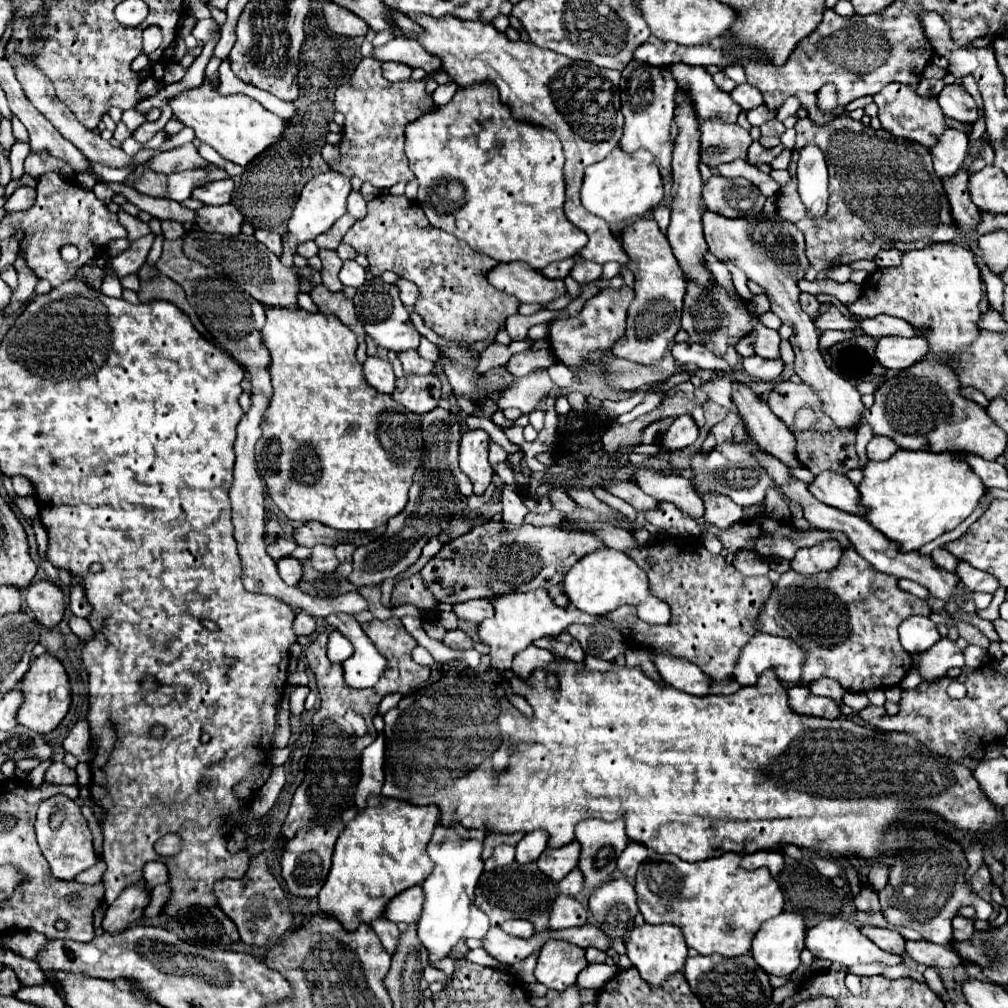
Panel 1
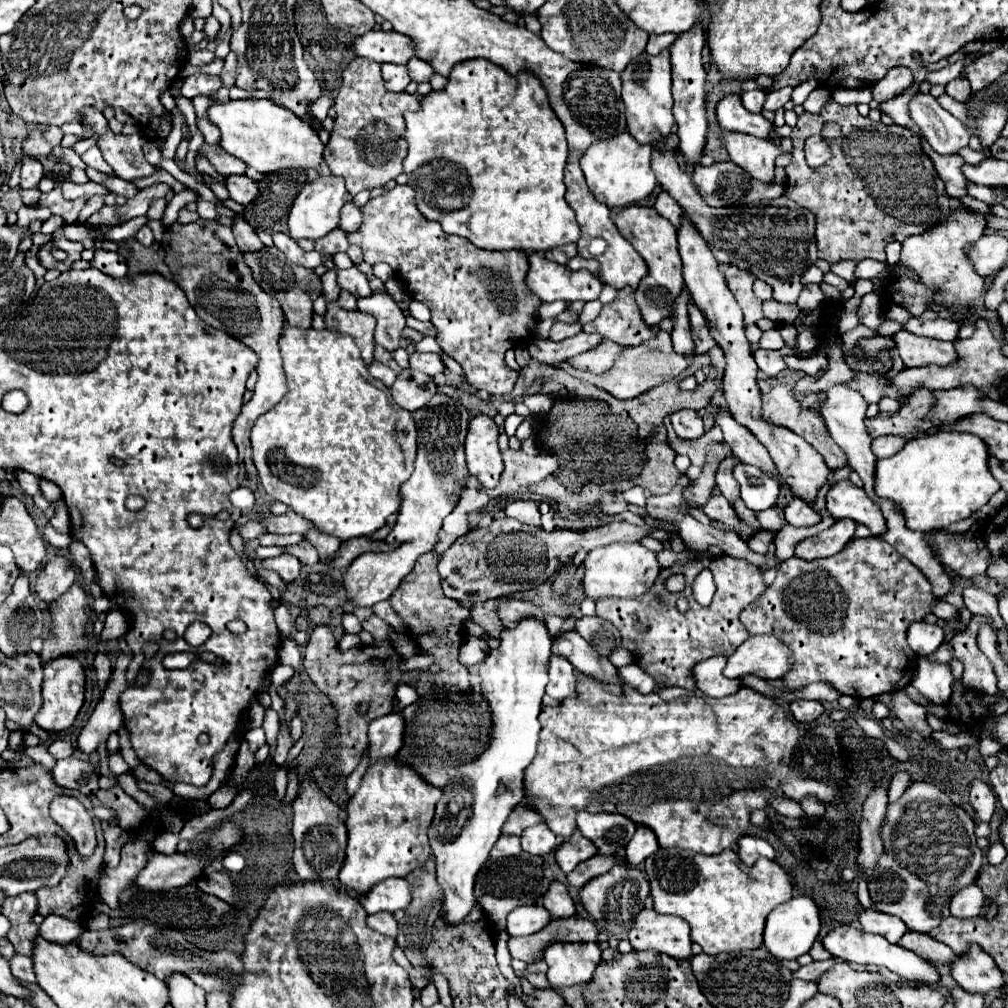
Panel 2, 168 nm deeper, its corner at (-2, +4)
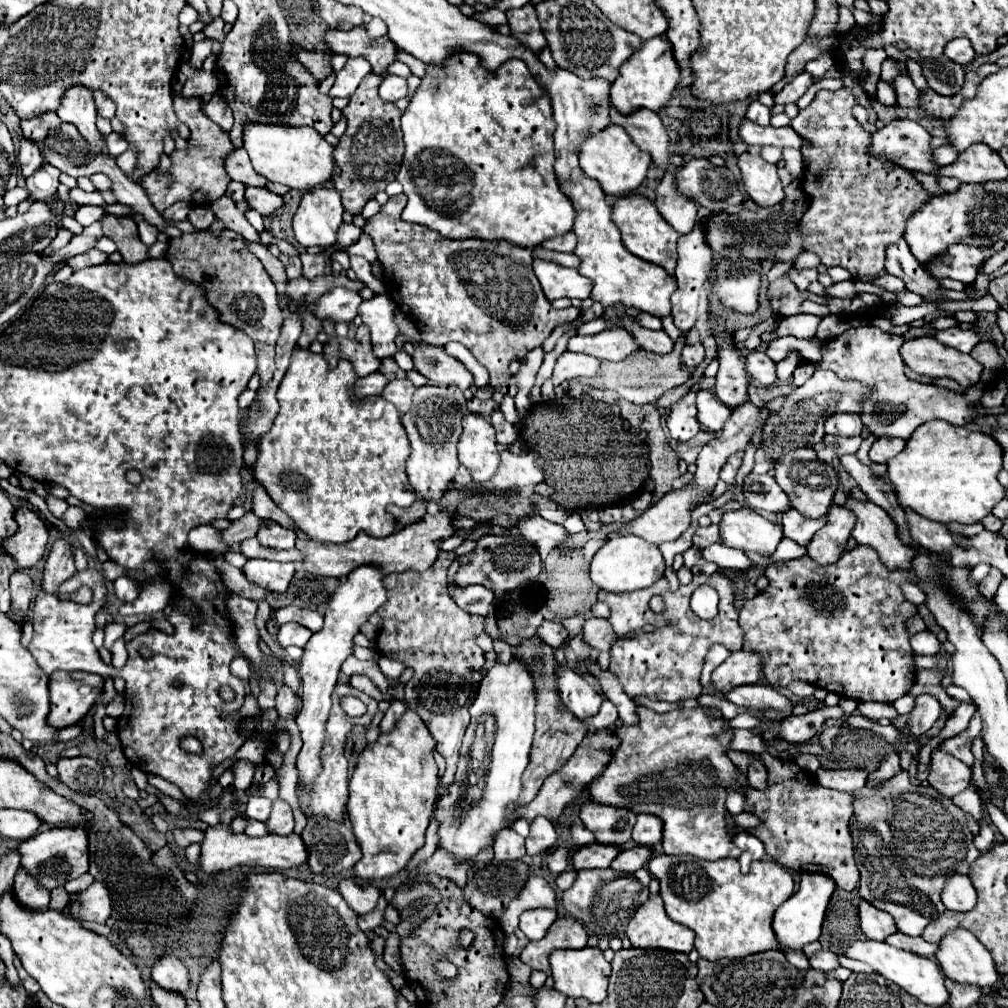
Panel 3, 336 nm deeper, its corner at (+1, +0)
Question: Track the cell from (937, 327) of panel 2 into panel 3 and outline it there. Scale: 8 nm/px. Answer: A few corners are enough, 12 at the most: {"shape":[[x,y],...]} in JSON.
{"shape":[[938,330],[936,340],[968,354],[982,340],[976,330]]}

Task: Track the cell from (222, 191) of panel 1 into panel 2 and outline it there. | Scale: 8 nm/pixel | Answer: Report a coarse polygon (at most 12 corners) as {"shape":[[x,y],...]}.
{"shape":[[227,176],[229,198],[243,206],[259,194],[247,176]]}

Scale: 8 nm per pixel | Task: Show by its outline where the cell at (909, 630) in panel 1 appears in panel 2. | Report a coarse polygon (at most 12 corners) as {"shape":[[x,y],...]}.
{"shape":[[913,622],[907,628],[909,646],[933,654],[943,640],[937,624]]}

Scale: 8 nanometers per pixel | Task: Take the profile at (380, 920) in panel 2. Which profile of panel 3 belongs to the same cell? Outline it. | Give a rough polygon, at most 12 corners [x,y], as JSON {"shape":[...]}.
{"shape":[[380,896],[376,908],[358,916],[360,930],[374,930],[382,924],[388,906]]}

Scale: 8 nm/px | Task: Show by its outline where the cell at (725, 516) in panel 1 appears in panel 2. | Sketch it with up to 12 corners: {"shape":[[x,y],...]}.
{"shape":[[725,458],[715,474],[717,488],[733,506],[739,500],[733,464],[737,458]]}

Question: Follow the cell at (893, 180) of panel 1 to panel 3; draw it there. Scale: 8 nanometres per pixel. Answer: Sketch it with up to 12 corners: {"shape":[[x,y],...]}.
{"shape":[[848,88],[790,122],[808,140],[802,246],[856,280],[930,196],[866,154]]}

